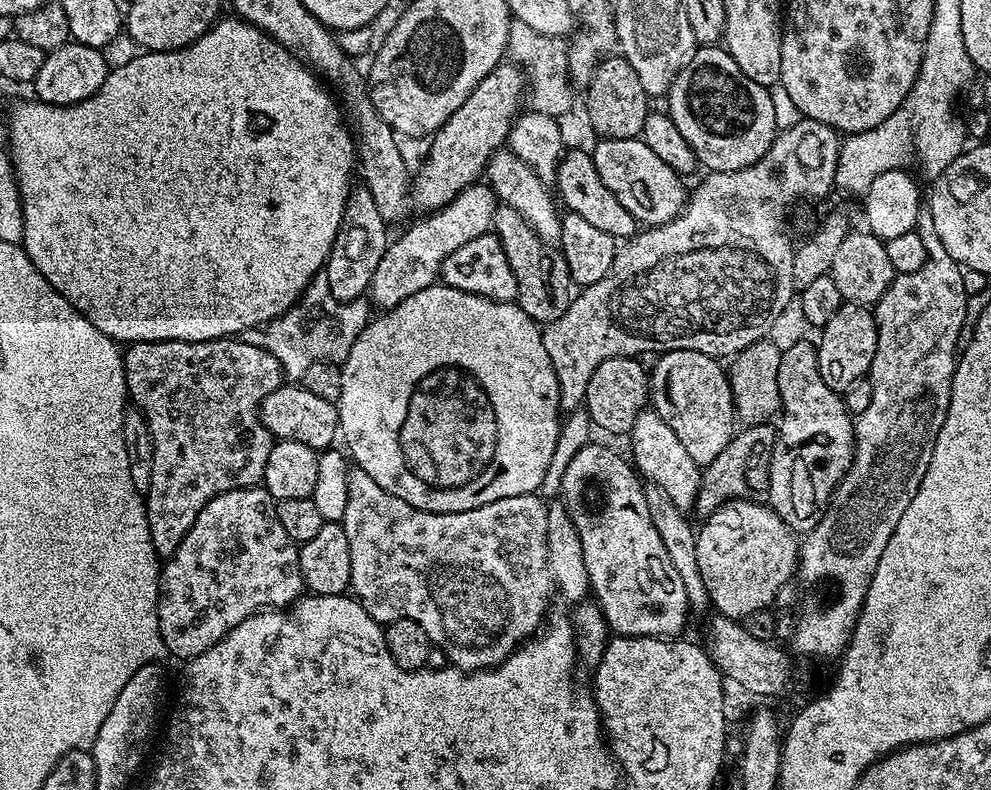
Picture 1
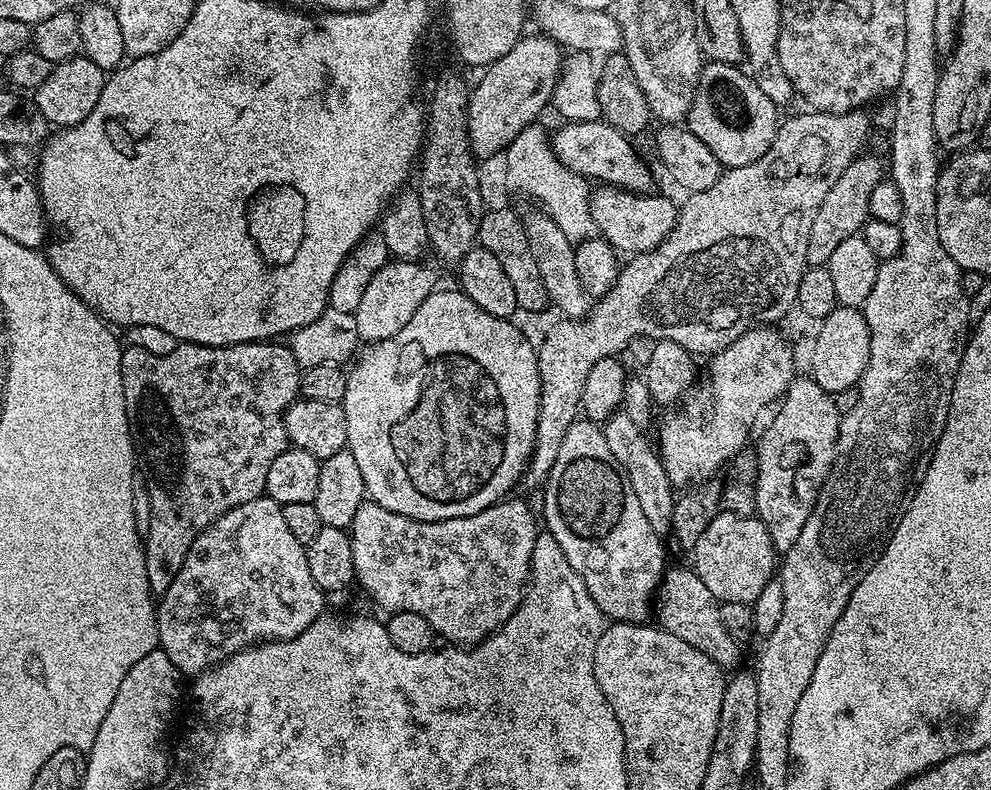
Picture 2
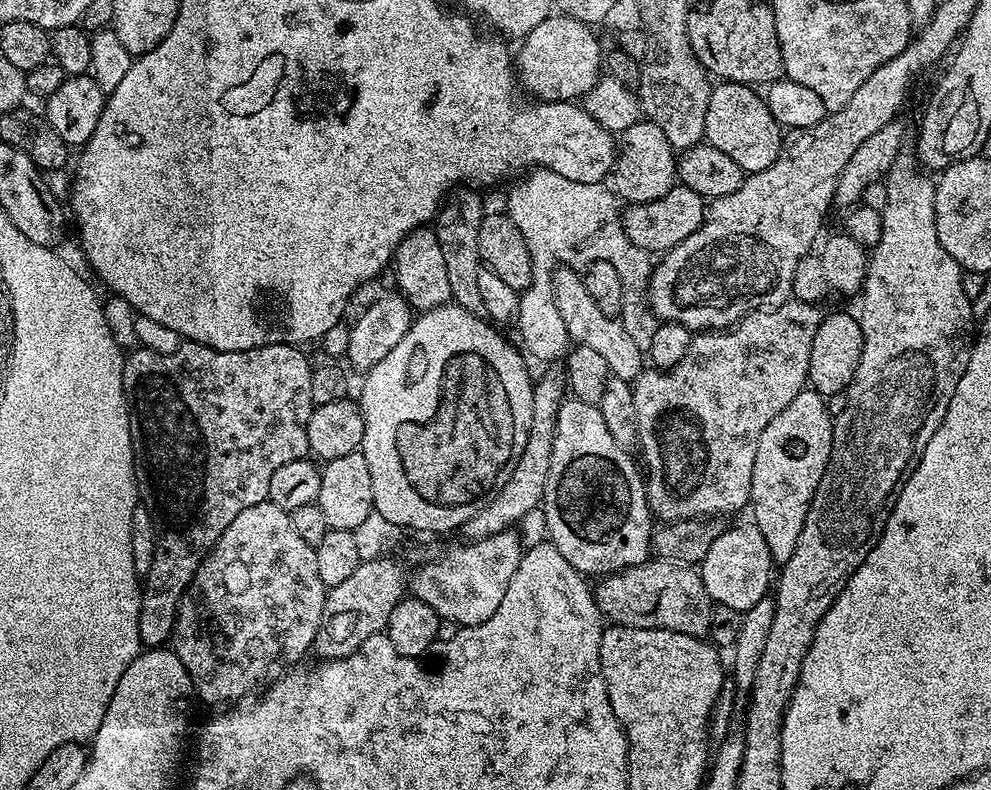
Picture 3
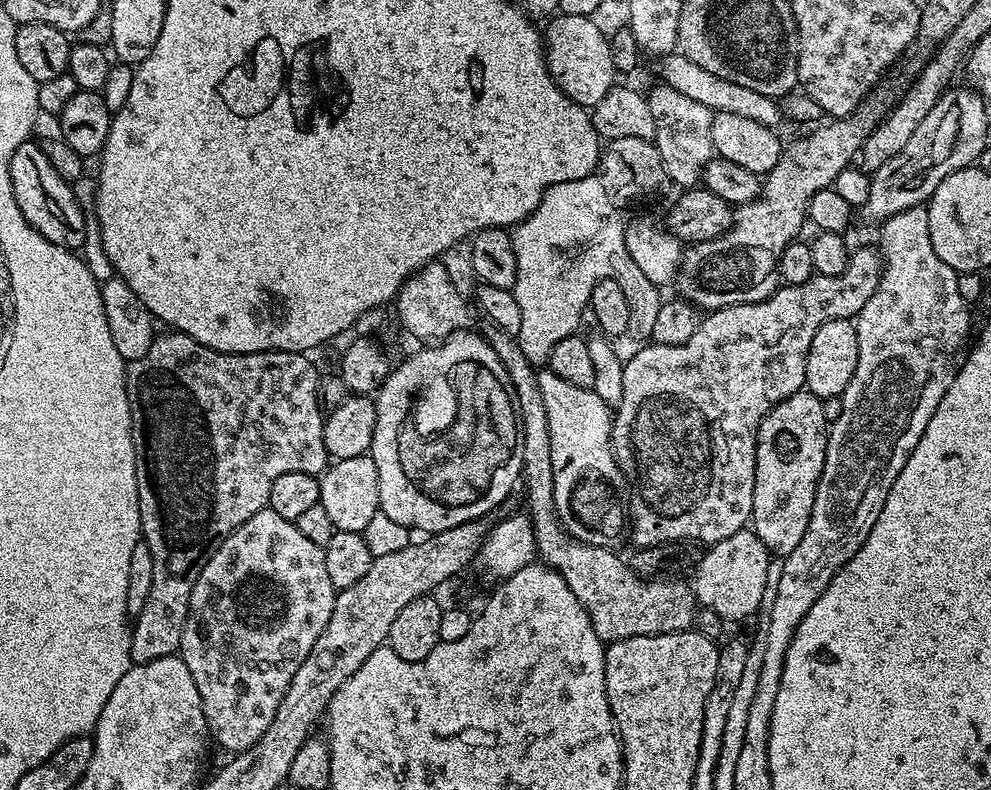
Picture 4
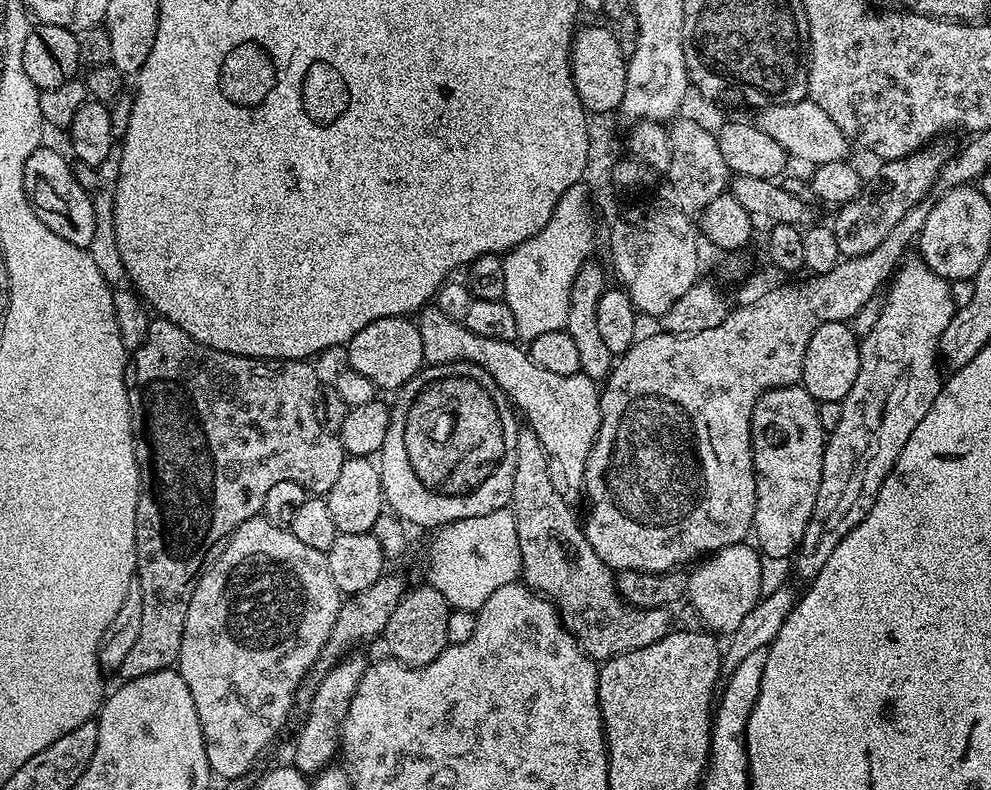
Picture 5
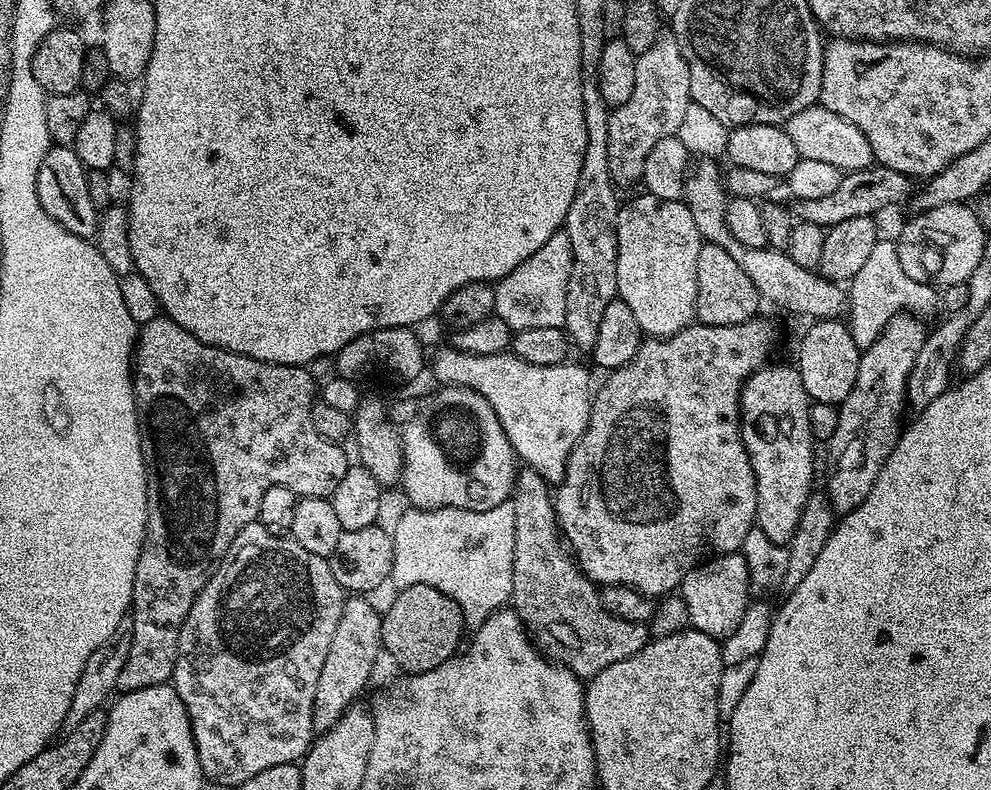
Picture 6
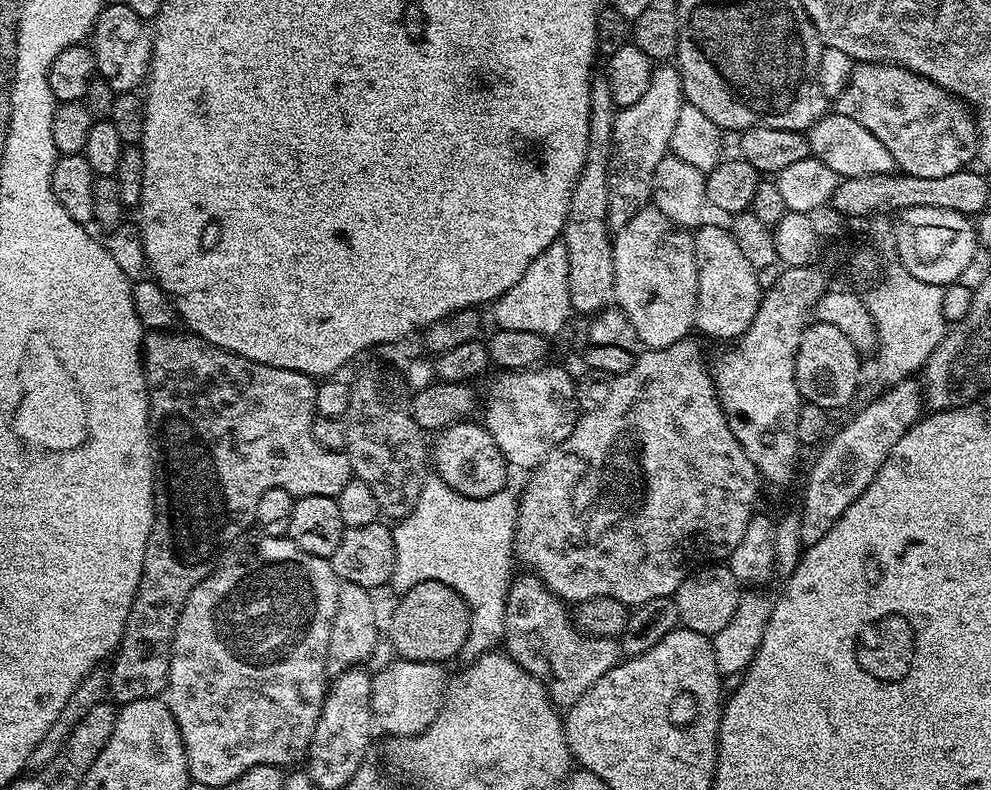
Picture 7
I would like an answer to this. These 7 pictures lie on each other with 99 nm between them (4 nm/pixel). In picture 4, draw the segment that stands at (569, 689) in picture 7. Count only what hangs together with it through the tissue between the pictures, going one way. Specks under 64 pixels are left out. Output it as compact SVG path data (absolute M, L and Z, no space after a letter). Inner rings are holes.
M481 319L478 324L479 335L498 354L502 366L512 383L512 395L516 402L516 411L520 422L520 453L522 454L522 488L528 491L528 508L532 529L535 532L536 556L543 563L552 568L566 580L566 586L574 590L574 598L582 602L590 622L594 626L594 634L605 642L621 640L622 638L634 638L635 636L667 636L669 634L680 634L693 627L698 615L696 594L692 590L691 583L680 580L660 580L661 578L645 578L640 576L623 559L612 553L611 547L599 548L586 542L578 542L570 533L564 531L564 527L556 518L556 507L554 506L554 470L550 462L550 428L546 422L546 408L542 406L542 392L538 386L537 369L522 354L520 343L504 330L498 330L494 322Z

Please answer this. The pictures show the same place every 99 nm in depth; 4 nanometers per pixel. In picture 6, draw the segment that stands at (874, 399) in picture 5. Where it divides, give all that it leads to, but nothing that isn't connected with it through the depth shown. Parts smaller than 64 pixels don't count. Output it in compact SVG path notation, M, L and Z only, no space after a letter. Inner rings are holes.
M899 314L890 318L884 332L860 354L858 378L854 390L838 405L840 417L834 438L827 441L828 488L826 495L833 513L854 510L874 486L884 465L884 459L900 439L900 415L906 412L908 379L918 350L926 335L923 319L912 314Z

